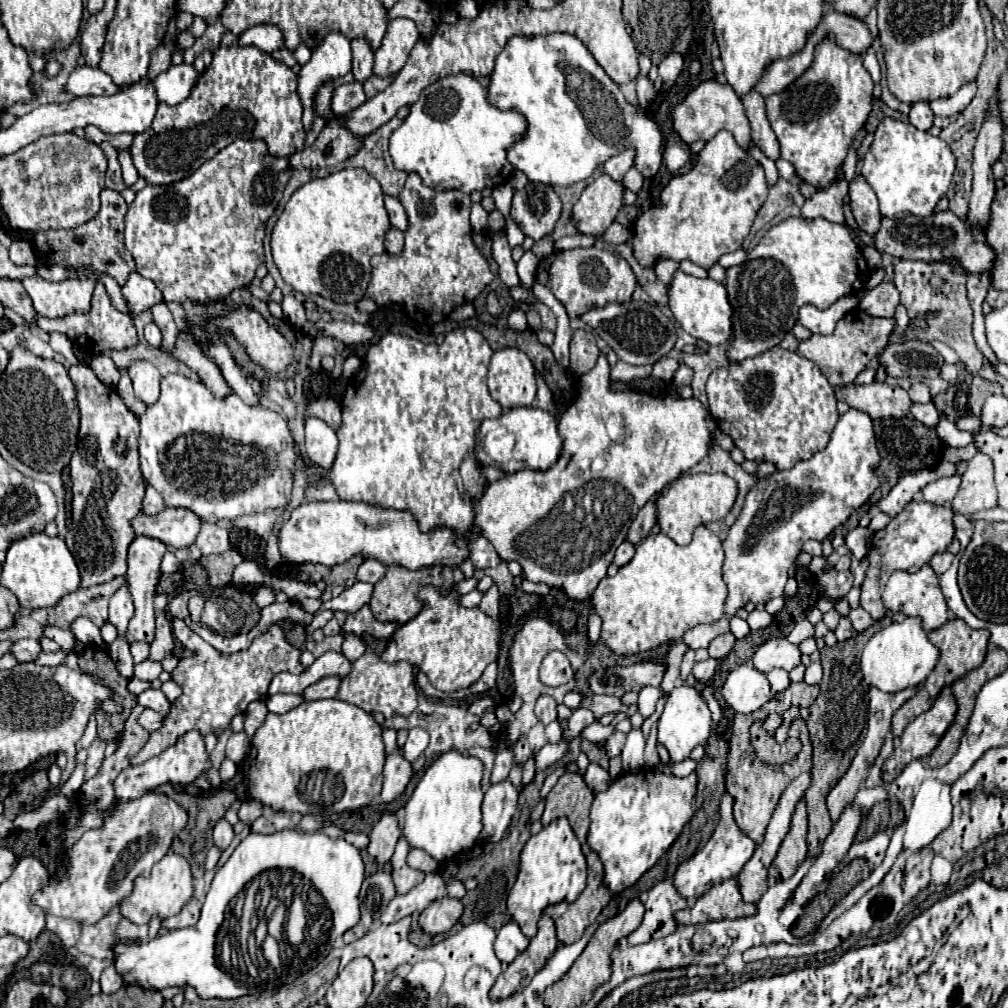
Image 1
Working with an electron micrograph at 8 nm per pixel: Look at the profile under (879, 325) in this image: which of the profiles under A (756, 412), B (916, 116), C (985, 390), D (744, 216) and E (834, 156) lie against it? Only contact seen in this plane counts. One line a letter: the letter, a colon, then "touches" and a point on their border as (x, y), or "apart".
A: touches (817, 367)
B: apart
C: apart
D: apart
E: apart

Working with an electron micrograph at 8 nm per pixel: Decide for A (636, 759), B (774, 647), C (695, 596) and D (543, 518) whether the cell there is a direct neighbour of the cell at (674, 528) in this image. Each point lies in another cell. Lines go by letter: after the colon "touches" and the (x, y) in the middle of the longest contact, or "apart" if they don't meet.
A: apart
B: apart
C: touches (678, 543)
D: touches (670, 483)

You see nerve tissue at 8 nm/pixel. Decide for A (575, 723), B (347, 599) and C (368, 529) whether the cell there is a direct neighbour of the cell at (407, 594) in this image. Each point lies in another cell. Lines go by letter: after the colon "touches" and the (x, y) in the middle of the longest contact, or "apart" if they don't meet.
A: apart
B: touches (371, 595)
C: touches (420, 567)

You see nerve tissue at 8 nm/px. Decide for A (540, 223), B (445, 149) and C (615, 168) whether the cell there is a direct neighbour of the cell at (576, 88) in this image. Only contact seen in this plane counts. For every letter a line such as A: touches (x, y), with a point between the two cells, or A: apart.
A: touches (541, 183)
B: touches (507, 110)
C: touches (622, 151)

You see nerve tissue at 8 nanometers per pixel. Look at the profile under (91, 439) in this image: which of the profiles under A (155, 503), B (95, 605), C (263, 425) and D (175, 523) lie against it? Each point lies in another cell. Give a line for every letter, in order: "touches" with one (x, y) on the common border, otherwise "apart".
A: touches (143, 499)
B: touches (103, 582)
C: touches (138, 453)
D: touches (131, 523)

